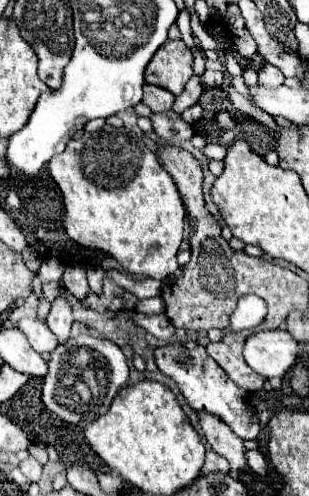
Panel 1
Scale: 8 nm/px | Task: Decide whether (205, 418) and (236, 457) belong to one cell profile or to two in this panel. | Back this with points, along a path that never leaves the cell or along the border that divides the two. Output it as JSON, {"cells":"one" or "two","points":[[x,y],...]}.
{"cells":"one","points":[[224,438]]}

